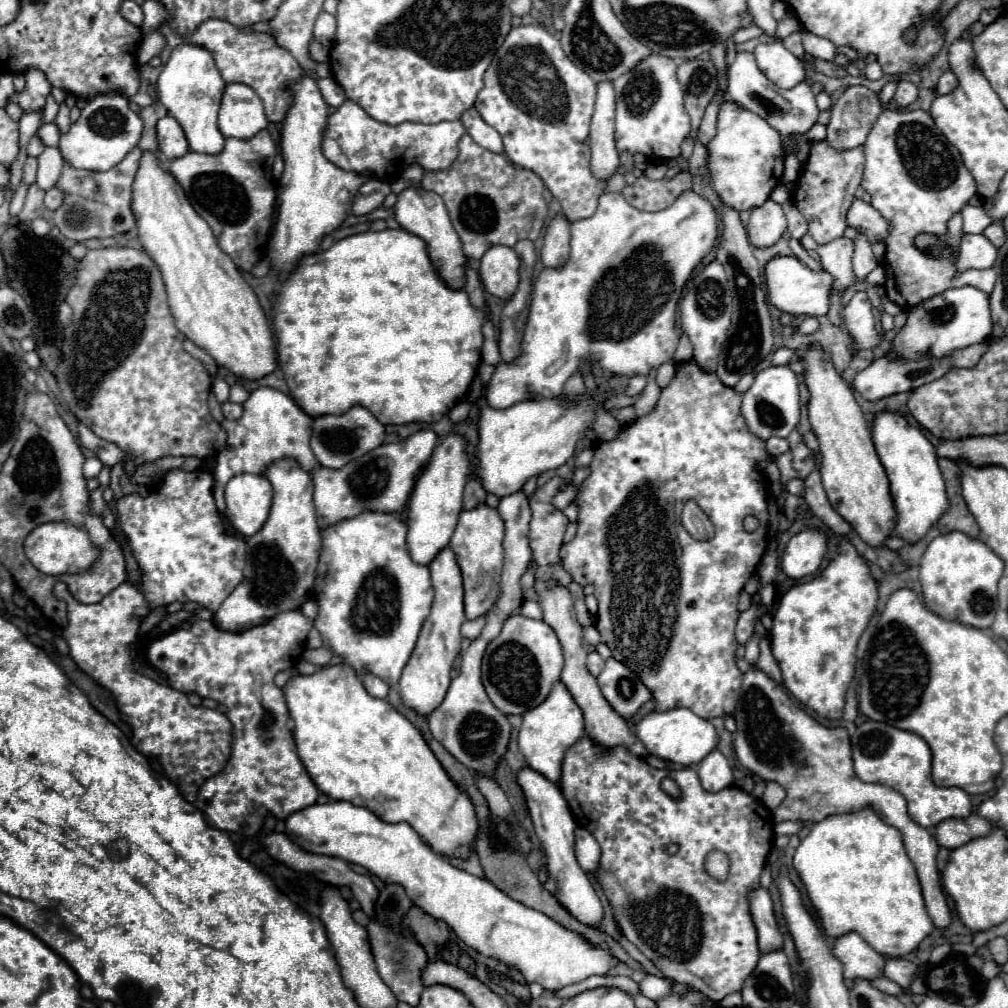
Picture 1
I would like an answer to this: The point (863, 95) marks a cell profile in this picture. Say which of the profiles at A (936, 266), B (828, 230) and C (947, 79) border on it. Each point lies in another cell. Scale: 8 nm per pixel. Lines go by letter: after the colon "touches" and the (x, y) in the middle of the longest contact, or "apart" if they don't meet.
A: touches (872, 125)
B: touches (841, 150)
C: apart

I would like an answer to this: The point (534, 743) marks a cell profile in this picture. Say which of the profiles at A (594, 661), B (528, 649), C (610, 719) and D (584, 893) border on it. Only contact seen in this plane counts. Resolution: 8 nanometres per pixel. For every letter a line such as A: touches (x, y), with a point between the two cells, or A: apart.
A: apart
B: touches (543, 700)
C: touches (576, 703)
D: touches (542, 774)

